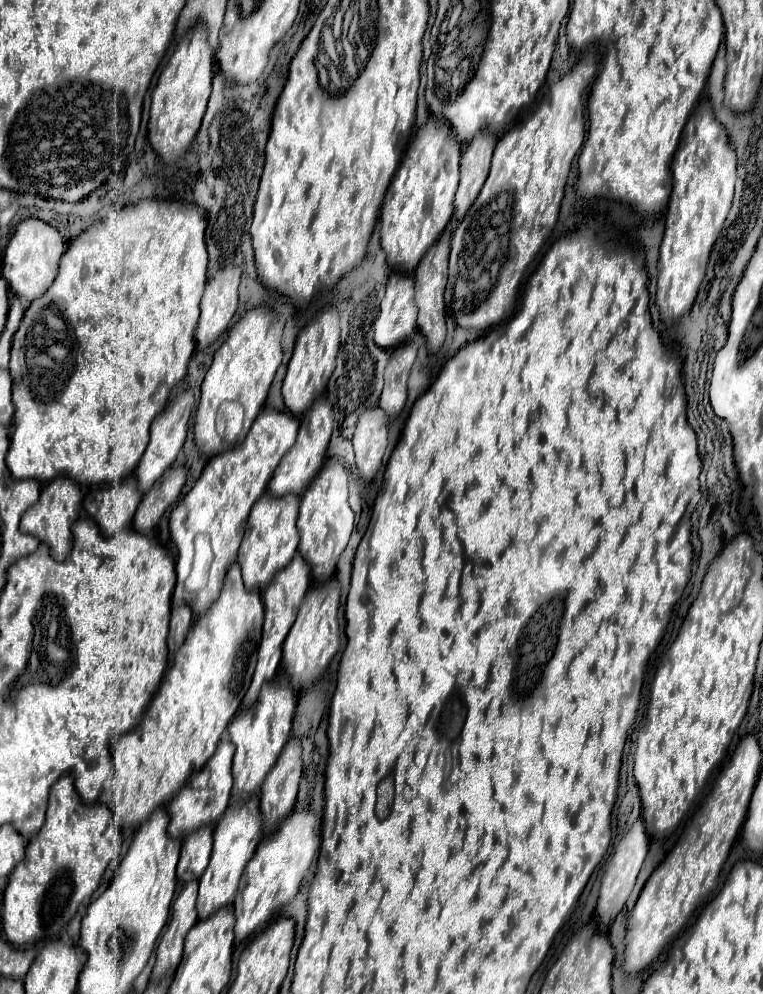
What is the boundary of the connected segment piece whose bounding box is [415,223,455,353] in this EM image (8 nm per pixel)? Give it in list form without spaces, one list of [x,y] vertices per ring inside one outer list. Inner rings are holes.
[[[447,223],[445,231],[441,233],[441,239],[425,253],[425,259],[421,259],[419,267],[415,269],[415,305],[419,309],[417,315],[417,327],[421,333],[427,337],[427,347],[429,351],[437,351],[443,341],[445,341],[445,301],[443,301],[443,291],[447,283],[447,259],[449,259],[449,241],[453,235],[455,227],[453,223]]]

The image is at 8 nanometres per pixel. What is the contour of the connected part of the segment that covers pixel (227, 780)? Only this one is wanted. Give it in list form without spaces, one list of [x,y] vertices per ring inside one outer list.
[[[221,741],[217,745],[217,751],[213,753],[213,759],[209,759],[209,763],[205,765],[209,771],[207,787],[205,789],[193,789],[191,785],[185,785],[185,787],[181,787],[181,791],[177,791],[177,795],[173,795],[173,799],[169,801],[169,809],[167,809],[169,817],[171,817],[169,835],[185,837],[201,825],[215,823],[223,815],[223,811],[229,805],[229,795],[231,795],[231,787],[233,787],[231,759],[233,759],[233,745],[229,741]]]

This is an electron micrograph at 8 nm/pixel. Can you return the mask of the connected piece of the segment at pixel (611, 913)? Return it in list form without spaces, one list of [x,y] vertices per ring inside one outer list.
[[[637,819],[631,829],[623,835],[623,839],[619,841],[619,845],[615,847],[615,853],[613,853],[613,859],[609,861],[607,865],[607,871],[603,875],[603,883],[601,883],[601,891],[599,891],[599,901],[597,901],[597,917],[599,917],[599,923],[601,923],[601,929],[607,929],[615,915],[623,909],[633,885],[635,885],[635,879],[639,875],[639,869],[645,861],[645,855],[647,855],[647,849],[649,849],[649,841],[647,841],[647,833],[645,833],[645,825],[641,819]]]

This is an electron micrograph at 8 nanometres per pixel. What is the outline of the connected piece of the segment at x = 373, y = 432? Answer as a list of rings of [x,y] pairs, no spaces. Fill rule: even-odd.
[[[379,405],[369,407],[359,417],[353,435],[353,449],[359,477],[369,483],[379,471],[383,453],[387,449],[387,415]]]

